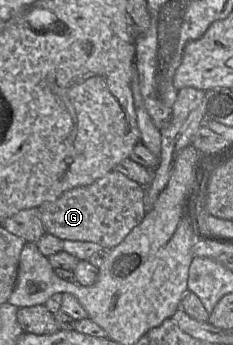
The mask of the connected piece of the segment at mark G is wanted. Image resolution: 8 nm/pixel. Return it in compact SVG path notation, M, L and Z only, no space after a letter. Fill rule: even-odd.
M113 169L92 184L69 189L38 209L46 233L63 241L94 242L104 249L112 249L145 217L145 188Z

